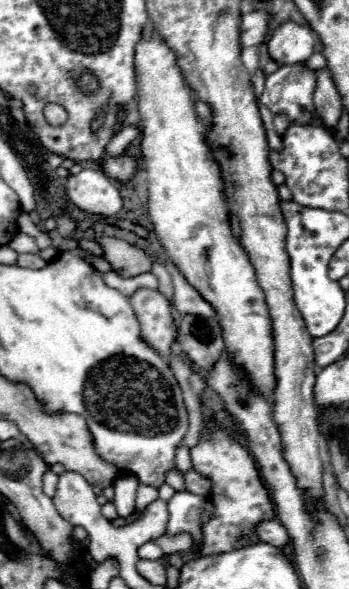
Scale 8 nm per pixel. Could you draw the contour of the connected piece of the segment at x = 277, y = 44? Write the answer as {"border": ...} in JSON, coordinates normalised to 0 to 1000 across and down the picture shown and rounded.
{"border":[[[842,34],[808,37],[768,68],[768,92],[797,109],[877,105],[900,88],[900,51]]]}

